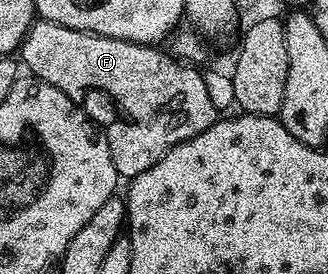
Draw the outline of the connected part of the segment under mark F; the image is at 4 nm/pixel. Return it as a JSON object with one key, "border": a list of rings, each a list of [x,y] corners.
{"border":[[[37,19],[21,41],[19,61],[32,76],[59,87],[75,102],[80,102],[88,89],[98,89],[125,109],[129,117],[111,122],[104,134],[118,178],[132,179],[147,167],[155,167],[171,147],[207,131],[219,119],[219,105],[207,91],[204,72],[166,53],[161,47],[75,31]]]}

